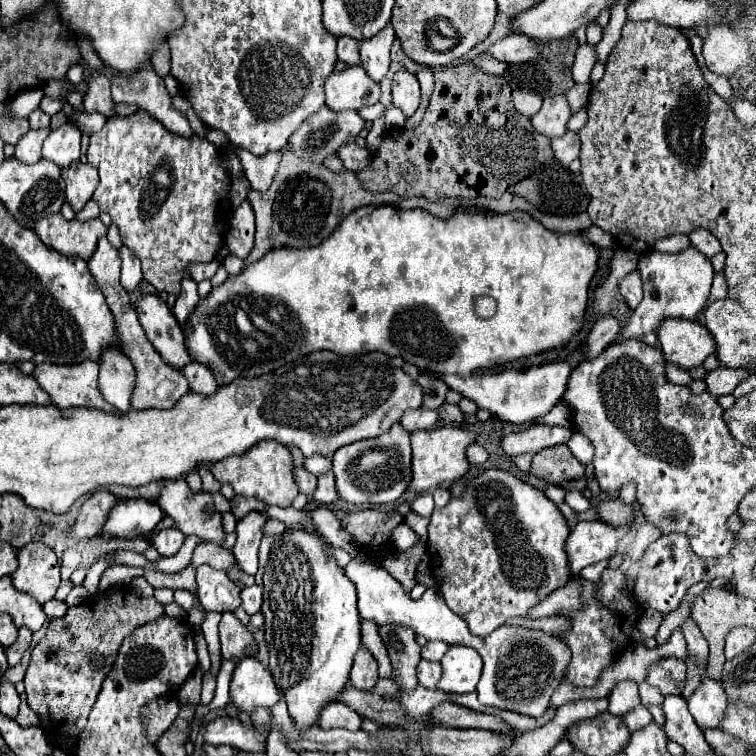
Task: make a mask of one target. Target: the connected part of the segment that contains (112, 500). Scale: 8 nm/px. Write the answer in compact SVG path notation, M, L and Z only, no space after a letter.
M97 491L93 493L83 505L81 511L75 519L75 523L69 527L69 535L75 539L85 539L85 537L95 537L101 533L101 527L107 519L107 513L111 507L117 503L117 497L107 493L107 491Z

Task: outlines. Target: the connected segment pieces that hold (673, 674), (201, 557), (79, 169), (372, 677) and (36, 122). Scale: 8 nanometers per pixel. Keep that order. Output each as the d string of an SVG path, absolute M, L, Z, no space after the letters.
M661 659L651 667L647 675L647 683L657 687L663 697L681 695L685 687L685 661L681 659Z
M199 543L193 551L193 557L191 557L191 567L197 569L199 565L211 565L213 569L221 569L225 571L229 565L235 563L235 557L229 549L223 549L215 543Z
M75 161L63 169L63 181L67 185L67 189L65 189L67 203L71 203L71 207L75 211L79 211L91 199L95 187L99 183L99 175L97 175L95 167L91 167L89 163Z
M361 647L355 655L355 661L353 661L351 685L361 691L373 691L377 679L379 679L377 677L377 663L375 663L373 655L365 647Z
M35 109L27 119L31 123L31 129L45 129L45 127L49 127L51 117L47 113L43 113L41 109Z

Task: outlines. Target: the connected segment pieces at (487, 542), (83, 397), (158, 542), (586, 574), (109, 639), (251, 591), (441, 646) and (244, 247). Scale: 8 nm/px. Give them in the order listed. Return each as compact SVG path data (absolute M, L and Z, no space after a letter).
M489 469L471 479L461 497L451 497L443 509L433 511L427 555L445 603L465 619L473 635L483 637L501 627L509 617L525 615L531 607L571 579L565 555L567 537L567 519L541 489L517 479L513 473Z
M93 361L69 367L41 363L31 373L31 377L37 379L37 383L49 393L49 397L59 409L91 407L115 413L115 407L111 407L99 391L97 375L99 367Z
M171 527L171 529L163 529L155 535L153 539L153 547L163 555L163 557L173 557L179 553L179 549L183 547L183 541L185 541L185 535Z
M599 561L597 565L591 565L591 567L583 569L581 577L587 579L587 581L599 581L599 577L601 577L601 573L603 573L605 567L607 567L607 561Z
M117 589L117 591L109 591L109 593L97 593L89 599L85 599L83 603L69 607L65 617L49 621L45 637L31 651L31 661L25 671L23 683L25 683L29 707L41 715L41 725L49 731L49 735L53 739L61 739L63 735L71 737L71 739L79 737L79 733L83 731L83 727L87 723L89 711L95 705L95 699L101 691L101 683L113 669L113 663L115 663L115 657L117 657L117 651L119 651L123 639L129 633L133 633L137 627L141 627L143 623L155 621L163 615L165 615L165 607L159 605L153 597L141 597L129 589Z
M261 585L243 587L241 599L243 599L243 609L247 611L247 615L255 615L255 613L261 611L261 595L263 595L263 587Z
M429 641L425 647L421 647L421 657L427 661L439 663L441 657L447 653L447 649L449 649L449 645L443 641Z
M243 201L235 209L229 221L229 231L225 235L229 253L237 255L239 259L245 259L253 249L253 235L255 235L255 215L249 201Z

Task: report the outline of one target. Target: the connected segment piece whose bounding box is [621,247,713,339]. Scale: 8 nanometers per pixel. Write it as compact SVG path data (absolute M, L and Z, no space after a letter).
M689 247L675 255L661 255L657 251L651 251L639 261L637 269L643 279L643 301L631 313L631 321L623 329L621 339L635 339L641 337L643 333L655 331L659 321L667 319L667 315L695 321L699 313L705 309L713 281L713 267L711 261L697 249Z

